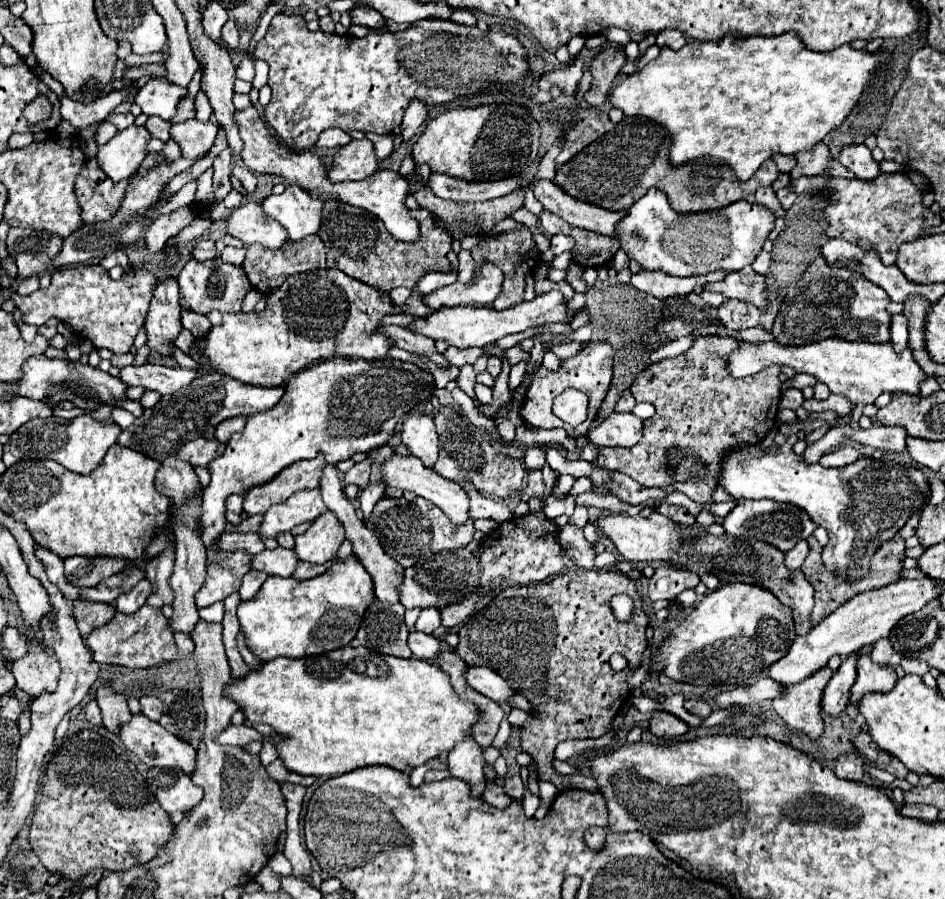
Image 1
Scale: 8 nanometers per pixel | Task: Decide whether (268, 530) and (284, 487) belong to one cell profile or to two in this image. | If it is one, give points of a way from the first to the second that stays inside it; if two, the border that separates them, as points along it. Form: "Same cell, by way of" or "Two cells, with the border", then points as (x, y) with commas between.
Two cells, with the border (263, 515), (271, 509), (271, 506), (286, 502), (293, 494), (300, 491), (314, 490), (319, 487)

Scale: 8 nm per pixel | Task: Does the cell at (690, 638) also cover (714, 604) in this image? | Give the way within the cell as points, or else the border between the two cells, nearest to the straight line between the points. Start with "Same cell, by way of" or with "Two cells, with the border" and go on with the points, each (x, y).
Same cell, by way of (715, 630)

